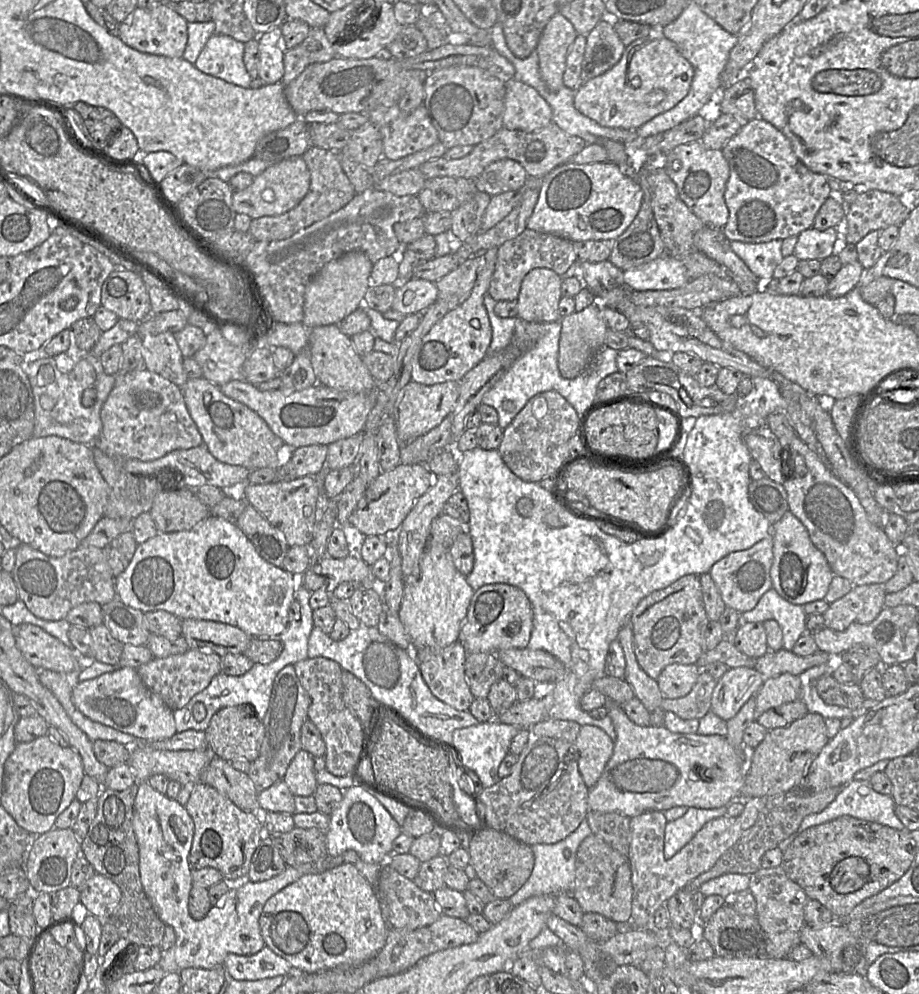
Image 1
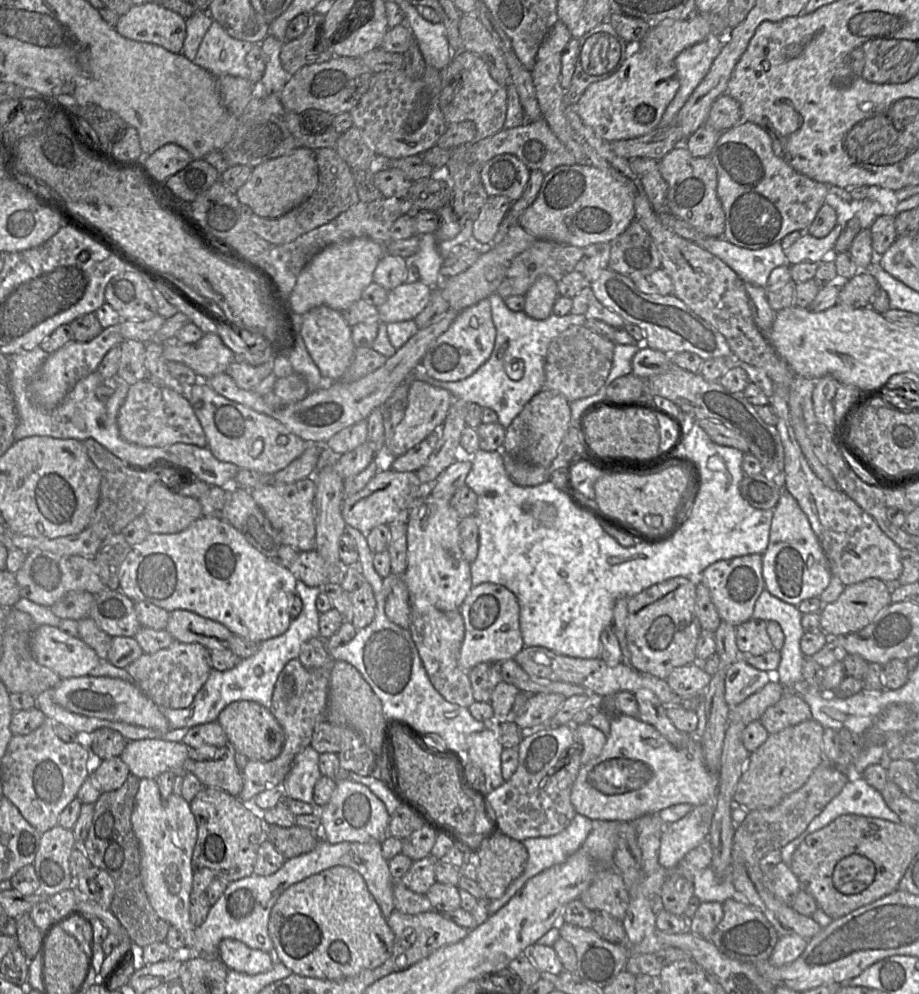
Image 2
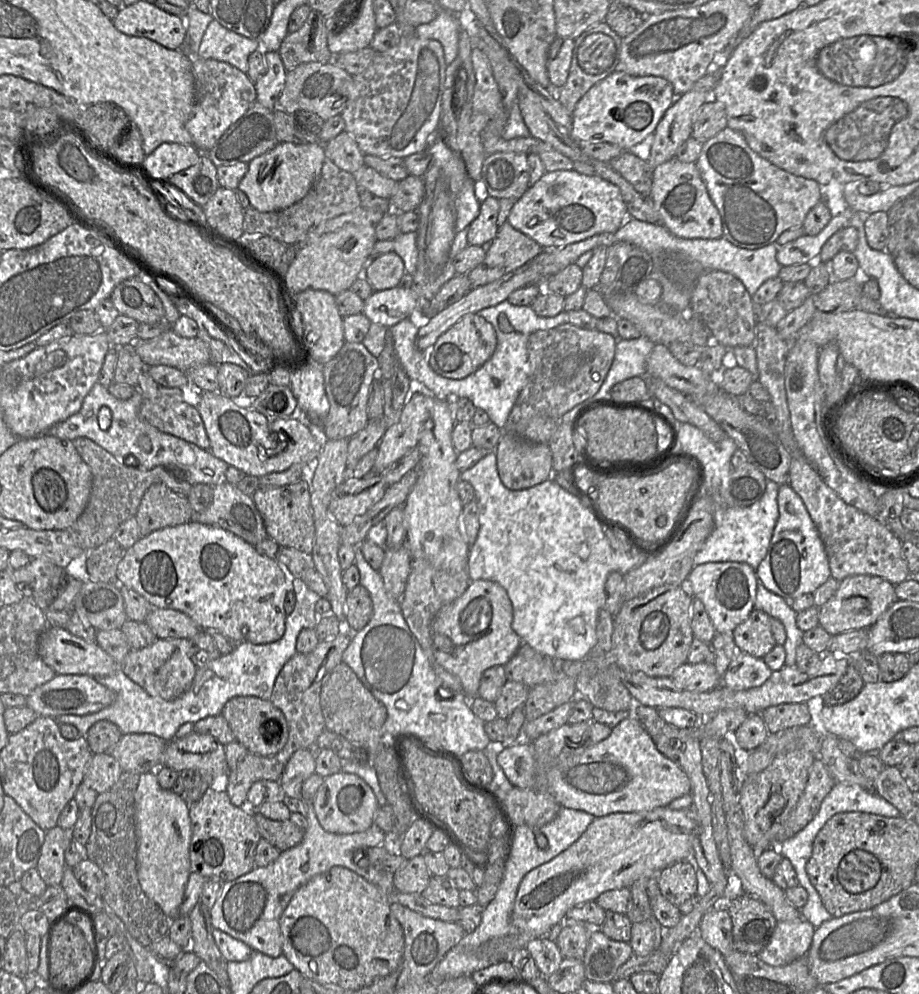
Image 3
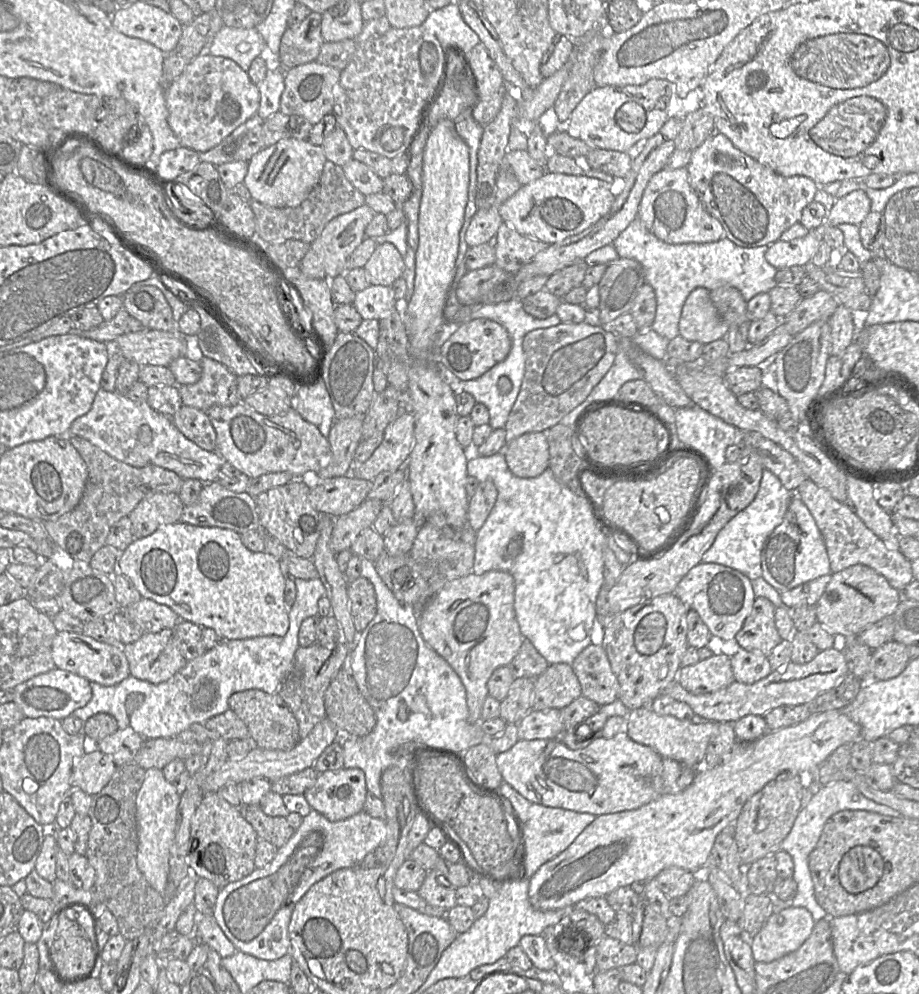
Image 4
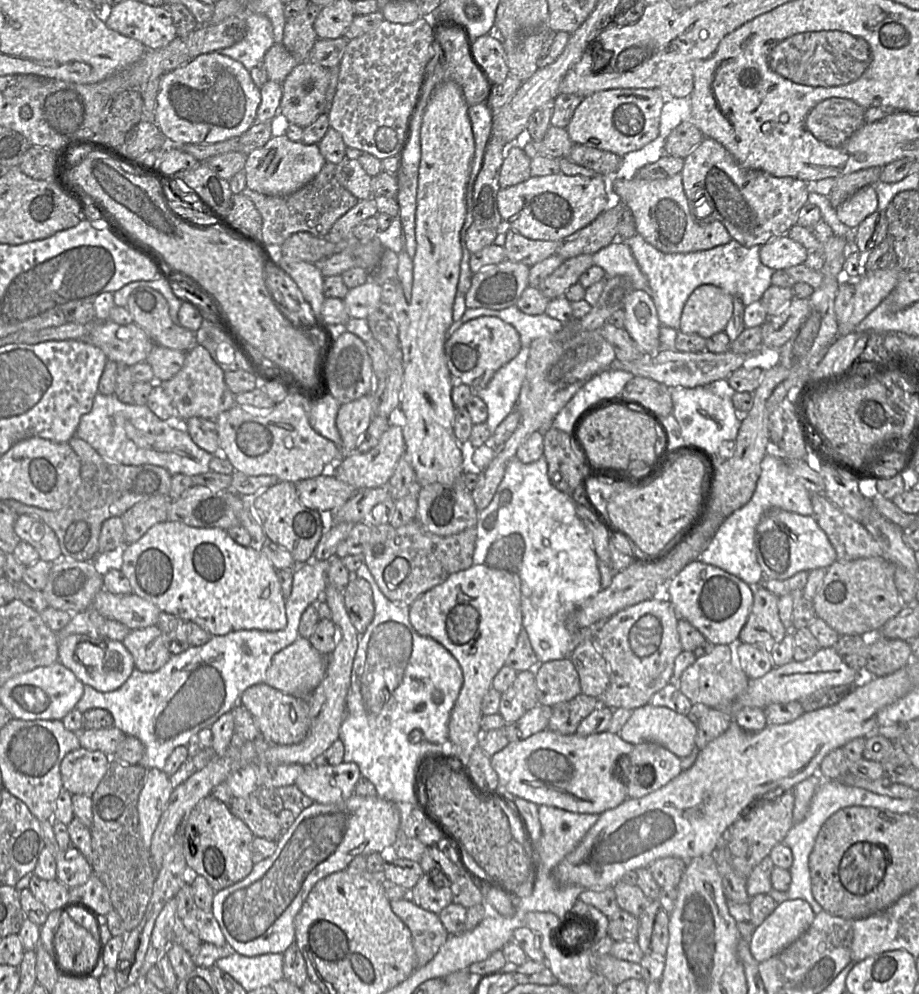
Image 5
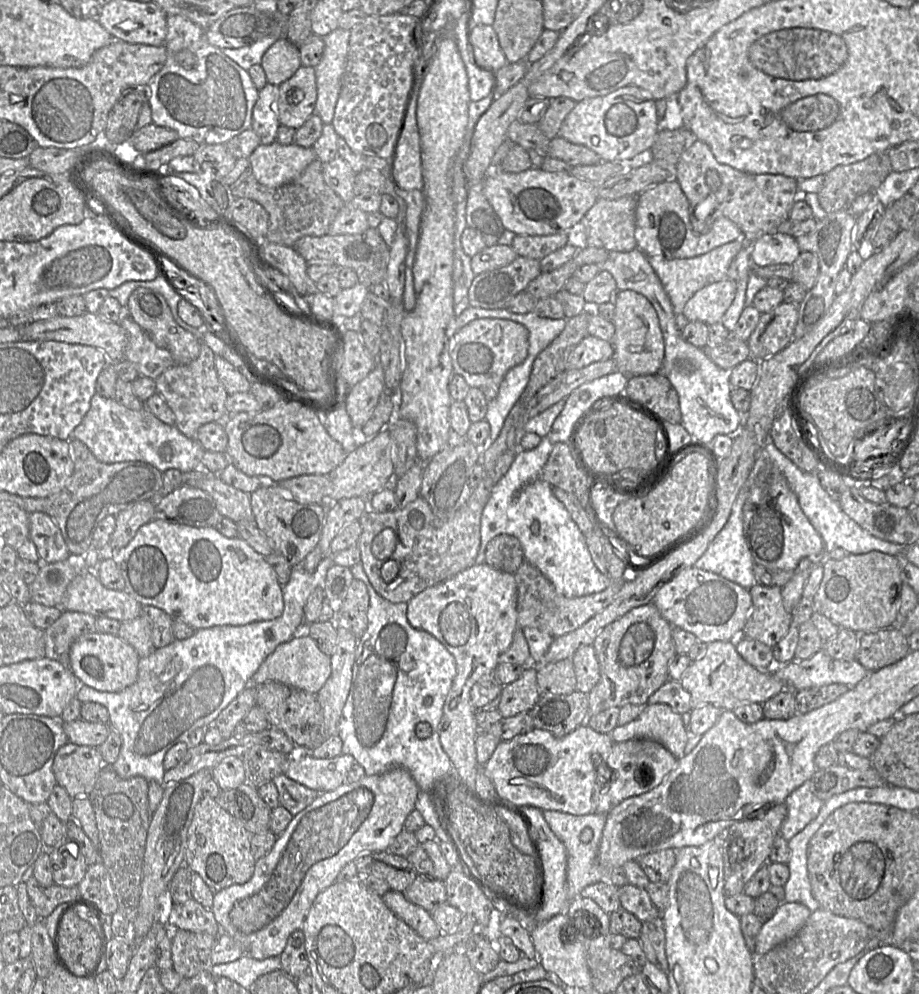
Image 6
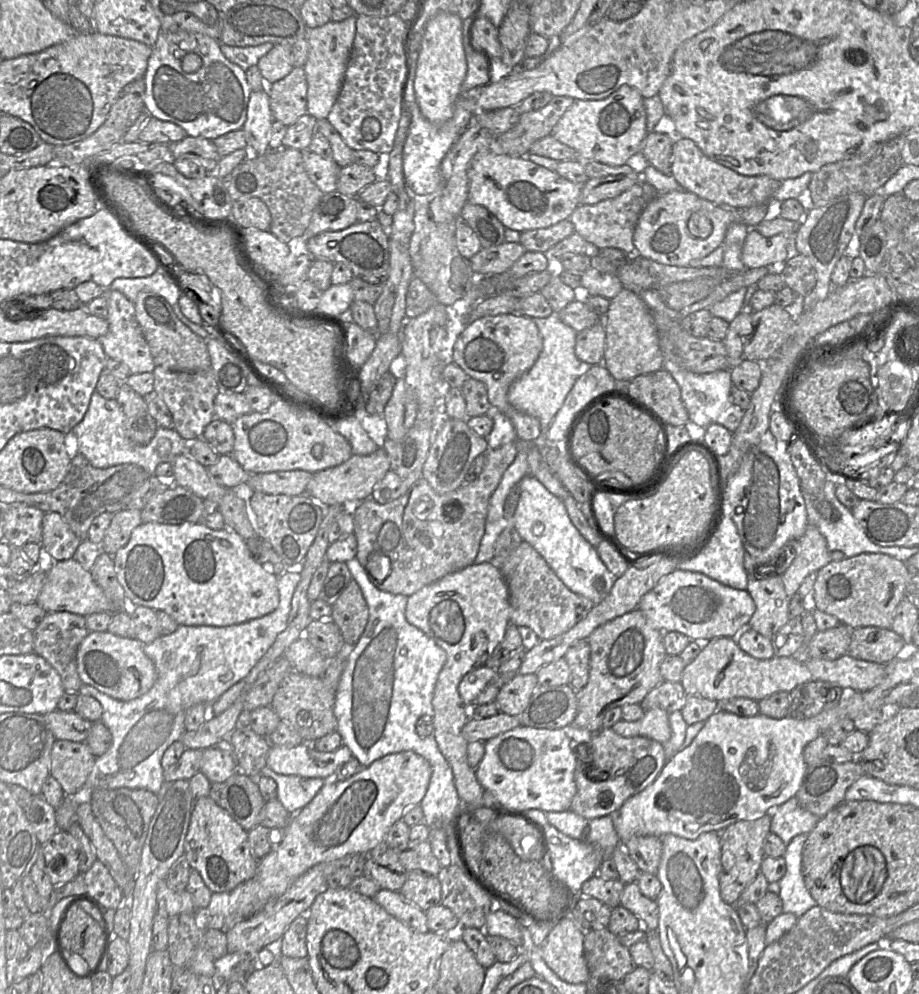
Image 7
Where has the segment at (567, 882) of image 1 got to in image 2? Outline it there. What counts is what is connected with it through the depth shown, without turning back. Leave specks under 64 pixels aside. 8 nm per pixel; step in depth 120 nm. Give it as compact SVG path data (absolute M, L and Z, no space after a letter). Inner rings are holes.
M576 813L571 823L562 832L549 837L535 837L523 840L522 843L528 851L526 868L524 872L509 885L500 898L491 900L489 914L492 915L504 907L508 901L522 889L530 878L554 865L564 862L567 858L573 855L582 846L593 827L594 822L590 818Z

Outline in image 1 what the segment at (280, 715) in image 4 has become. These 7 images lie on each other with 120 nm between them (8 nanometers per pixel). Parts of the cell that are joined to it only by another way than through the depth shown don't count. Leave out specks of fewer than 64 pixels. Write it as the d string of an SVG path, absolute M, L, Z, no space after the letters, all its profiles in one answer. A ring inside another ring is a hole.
M251 705L230 706L219 710L205 730L207 747L214 756L232 761L247 759L253 762L259 755L264 736L263 722L256 717Z

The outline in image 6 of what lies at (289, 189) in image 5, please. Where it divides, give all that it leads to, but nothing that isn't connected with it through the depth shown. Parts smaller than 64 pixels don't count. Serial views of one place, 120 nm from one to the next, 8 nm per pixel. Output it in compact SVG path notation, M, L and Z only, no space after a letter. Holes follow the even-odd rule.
M275 141L268 145L260 144L248 159L252 175L260 184L278 188L295 181L307 166L317 159L317 156L312 147L305 148L296 144L282 145Z

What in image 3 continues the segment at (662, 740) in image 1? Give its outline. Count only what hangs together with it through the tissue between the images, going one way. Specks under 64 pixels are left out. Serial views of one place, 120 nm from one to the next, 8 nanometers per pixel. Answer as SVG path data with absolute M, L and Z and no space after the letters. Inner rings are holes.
M629 717L612 728L611 734L582 753L554 765L547 773L551 794L561 807L581 810L595 818L612 813L633 813L666 807L673 800L691 794L691 782L686 773L655 746L637 718Z

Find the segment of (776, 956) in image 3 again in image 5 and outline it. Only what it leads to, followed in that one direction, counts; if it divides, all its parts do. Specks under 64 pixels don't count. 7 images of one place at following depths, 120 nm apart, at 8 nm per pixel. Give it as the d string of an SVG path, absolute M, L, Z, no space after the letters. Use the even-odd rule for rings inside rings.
M787 900L755 928L750 940L751 955L763 962L796 941L812 924L815 914L803 900Z

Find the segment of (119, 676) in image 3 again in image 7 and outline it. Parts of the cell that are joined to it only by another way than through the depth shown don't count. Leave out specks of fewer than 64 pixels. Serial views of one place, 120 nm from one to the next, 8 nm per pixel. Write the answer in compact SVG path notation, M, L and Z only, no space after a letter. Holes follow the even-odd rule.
M286 571L277 578L279 605L271 613L244 622L225 627L217 626L184 626L170 635L161 635L150 644L143 645L144 653L153 661L157 679L153 687L145 694L129 701L121 701L84 684L78 693L95 698L103 708L101 722L112 734L110 748L101 756L96 757L91 773L83 787L83 794L95 789L116 789L120 787L142 788L157 794L164 781L161 760L166 749L175 741L181 740L185 729L187 711L195 705L211 705L231 687L243 680L265 655L277 636L282 633L288 622L291 600L300 573Z

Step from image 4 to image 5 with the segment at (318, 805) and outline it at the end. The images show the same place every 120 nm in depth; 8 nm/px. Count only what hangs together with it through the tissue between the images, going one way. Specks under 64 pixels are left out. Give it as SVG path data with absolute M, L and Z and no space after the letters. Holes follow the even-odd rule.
M355 763L337 766L305 766L295 781L299 790L319 804L334 804L350 798L354 786L362 777Z

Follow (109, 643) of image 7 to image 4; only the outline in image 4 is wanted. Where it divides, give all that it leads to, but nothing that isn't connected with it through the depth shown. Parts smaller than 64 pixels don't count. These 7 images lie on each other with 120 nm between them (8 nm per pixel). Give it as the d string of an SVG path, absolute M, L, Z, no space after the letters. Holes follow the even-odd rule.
M58 632L52 643L52 658L57 668L103 686L117 685L130 676L129 663L122 646L109 645L83 633Z

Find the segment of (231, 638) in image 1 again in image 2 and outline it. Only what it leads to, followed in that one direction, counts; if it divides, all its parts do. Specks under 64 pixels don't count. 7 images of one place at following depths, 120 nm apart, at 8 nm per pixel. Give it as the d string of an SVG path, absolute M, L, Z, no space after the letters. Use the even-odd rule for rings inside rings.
M187 610L170 612L165 630L175 642L200 644L208 650L226 649L233 635L224 625Z

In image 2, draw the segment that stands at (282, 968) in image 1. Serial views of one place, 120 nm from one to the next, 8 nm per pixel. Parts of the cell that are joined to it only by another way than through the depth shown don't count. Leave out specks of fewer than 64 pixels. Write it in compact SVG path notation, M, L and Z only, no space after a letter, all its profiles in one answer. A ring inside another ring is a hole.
M227 938L220 942L218 958L228 970L248 975L268 972L274 964L274 954L251 949L243 942Z

